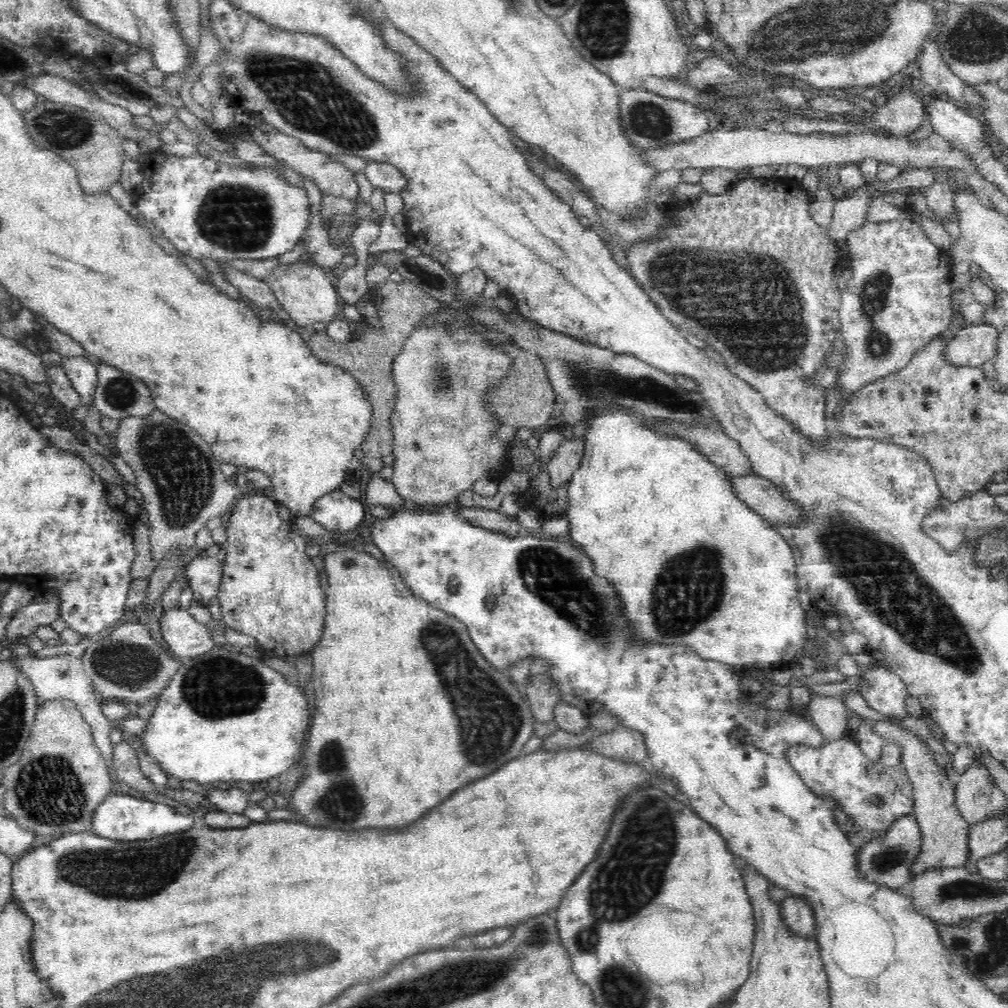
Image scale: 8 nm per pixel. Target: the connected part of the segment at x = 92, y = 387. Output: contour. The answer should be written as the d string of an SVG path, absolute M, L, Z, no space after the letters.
M62 357L60 366L64 369L66 382L80 395L81 406L86 409L94 407L93 400L98 384L97 366L87 357Z

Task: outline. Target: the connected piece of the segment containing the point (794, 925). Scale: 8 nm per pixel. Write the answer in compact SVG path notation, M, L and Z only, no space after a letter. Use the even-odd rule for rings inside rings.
M791 896L781 901L781 918L793 936L812 937L815 934L813 908L807 900Z

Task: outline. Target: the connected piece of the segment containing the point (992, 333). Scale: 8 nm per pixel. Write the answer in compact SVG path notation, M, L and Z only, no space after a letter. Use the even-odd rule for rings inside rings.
M986 322L980 325L968 324L956 339L947 344L947 359L958 366L981 367L997 355L997 338L1000 333L1000 329Z

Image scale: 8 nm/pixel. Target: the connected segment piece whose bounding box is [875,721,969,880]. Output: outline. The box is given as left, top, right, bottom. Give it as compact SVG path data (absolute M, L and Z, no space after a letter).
M878 721L875 724L875 732L880 734L886 741L901 744L902 766L909 776L909 793L913 797L913 813L916 815L922 835L922 846L919 856L911 867L911 879L927 873L933 868L962 866L968 859L968 830L966 819L960 815L955 805L955 792L951 780L943 774L943 766L939 766L937 760L933 760L931 750L927 744L921 742L913 732L903 730L895 724Z

